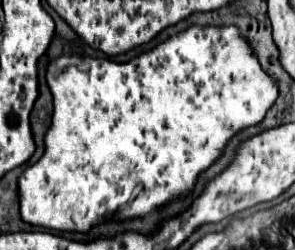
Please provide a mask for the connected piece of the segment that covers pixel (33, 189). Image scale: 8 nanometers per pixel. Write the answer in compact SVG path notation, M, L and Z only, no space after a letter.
M190 25L188 29L164 39L154 49L140 53L128 63L114 63L108 59L94 59L94 57L58 57L50 61L46 67L46 83L52 93L54 109L52 109L50 127L44 135L44 145L46 145L44 155L34 165L24 169L22 175L18 177L20 217L22 221L36 225L36 227L46 227L54 231L80 231L80 233L88 233L98 221L110 219L110 217L120 217L120 221L146 219L150 213L158 211L170 201L188 197L196 187L198 175L206 171L224 153L226 143L242 129L250 125L258 125L266 117L266 111L278 99L278 81L262 71L258 57L252 51L250 41L242 37L236 25L220 25L220 27Z

